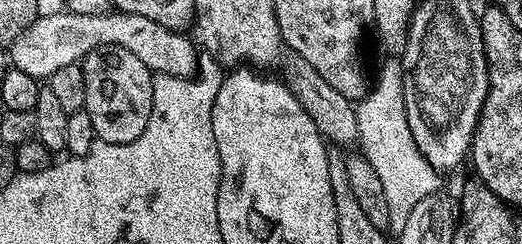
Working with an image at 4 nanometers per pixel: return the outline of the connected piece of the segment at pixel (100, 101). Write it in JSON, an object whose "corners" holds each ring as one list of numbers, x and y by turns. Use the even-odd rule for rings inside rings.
{"corners":[[98,46,80,62,84,82,84,109,92,120,95,139,130,142,146,127,153,106,155,75,128,48]]}

